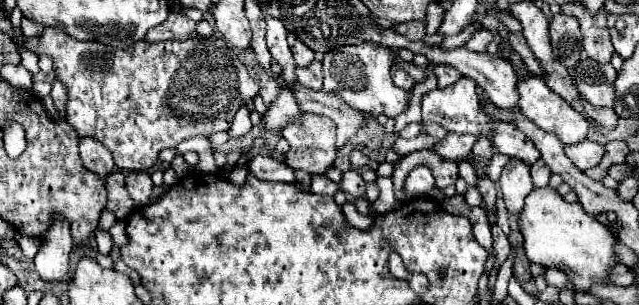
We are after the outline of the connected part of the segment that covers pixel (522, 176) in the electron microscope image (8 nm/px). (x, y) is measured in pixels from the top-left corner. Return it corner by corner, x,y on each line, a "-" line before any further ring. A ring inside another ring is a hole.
510,159
508,165
502,169
500,187
502,187
506,209
512,215
520,215
524,207
524,199
534,189
530,179
530,167
520,159

